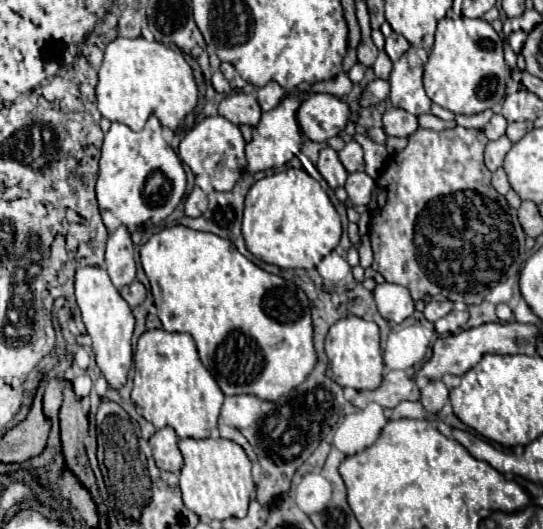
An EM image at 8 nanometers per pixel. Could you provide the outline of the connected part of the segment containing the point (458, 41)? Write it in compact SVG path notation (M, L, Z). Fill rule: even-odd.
M444 18L424 66L424 88L432 102L454 114L478 114L504 98L508 68L498 32L482 18Z

